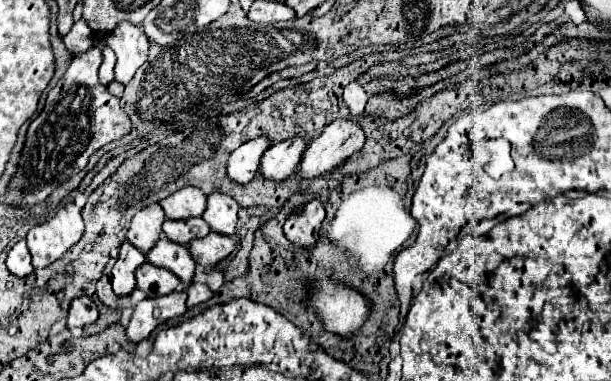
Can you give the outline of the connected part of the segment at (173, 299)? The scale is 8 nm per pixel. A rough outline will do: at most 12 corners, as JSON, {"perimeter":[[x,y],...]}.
{"perimeter":[[186,292],[144,298],[126,334],[148,338],[158,324],[186,312]]}

